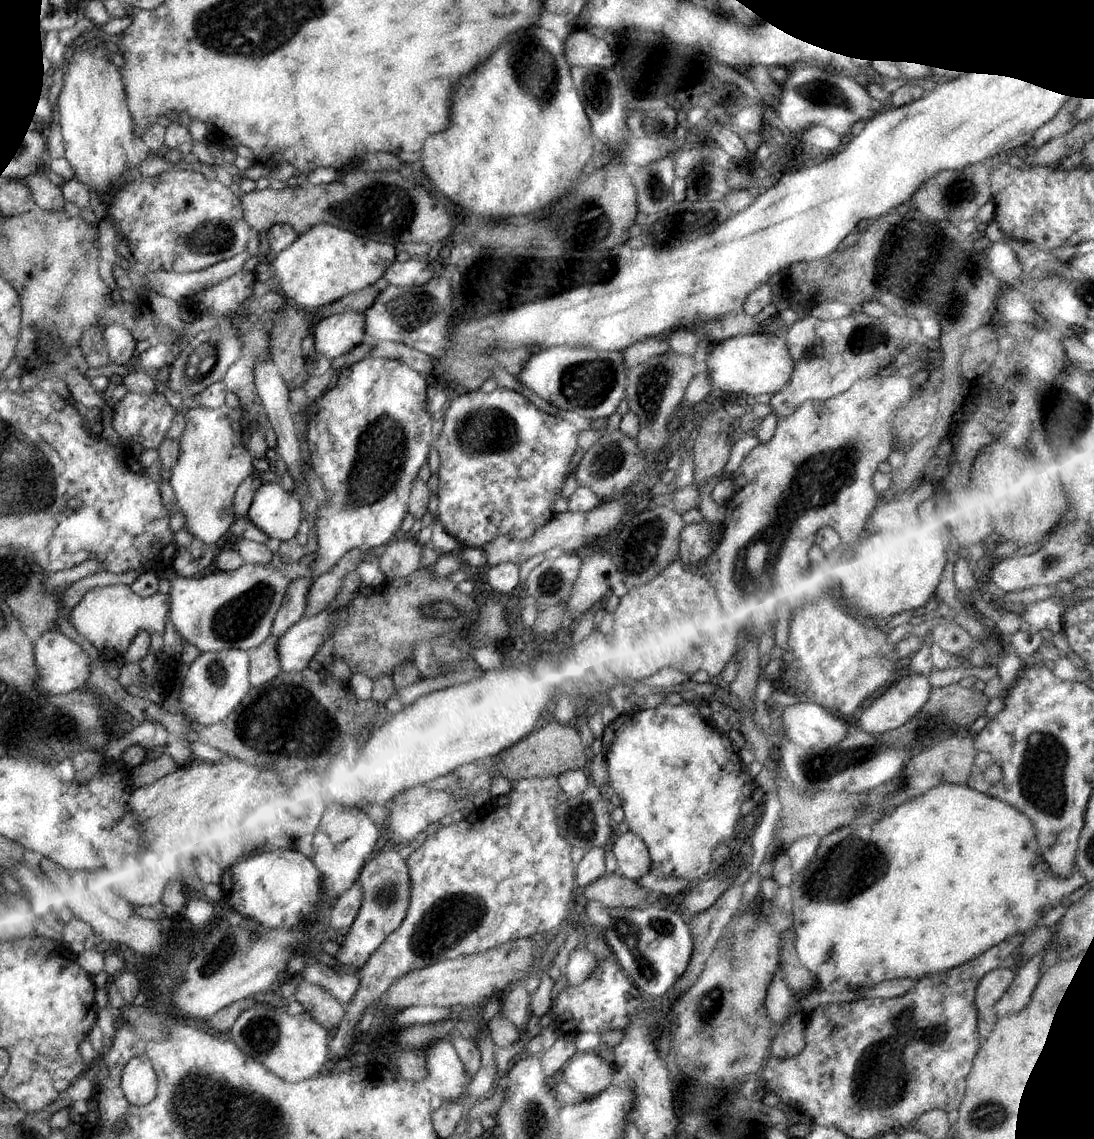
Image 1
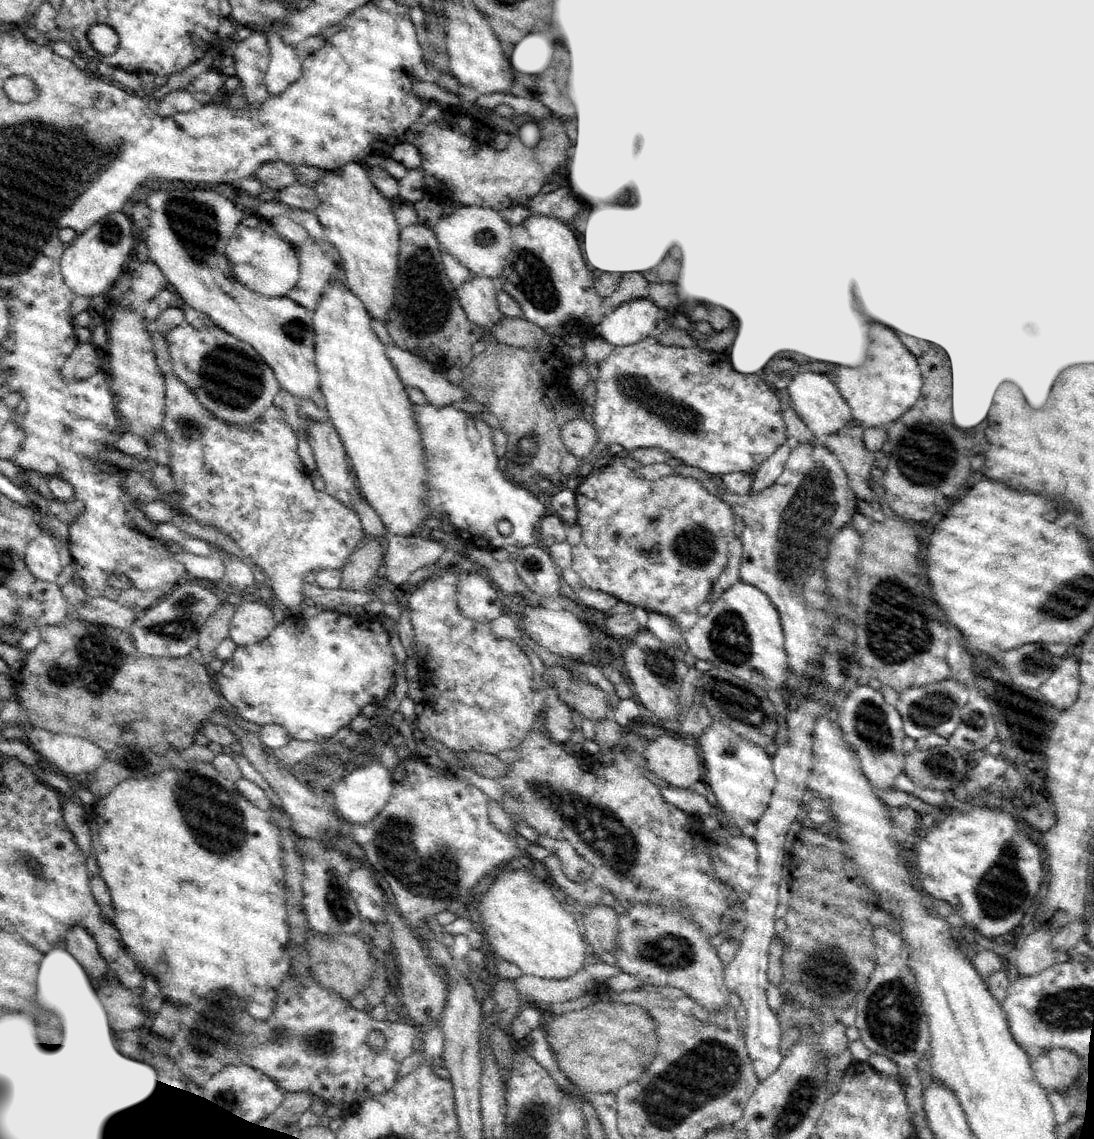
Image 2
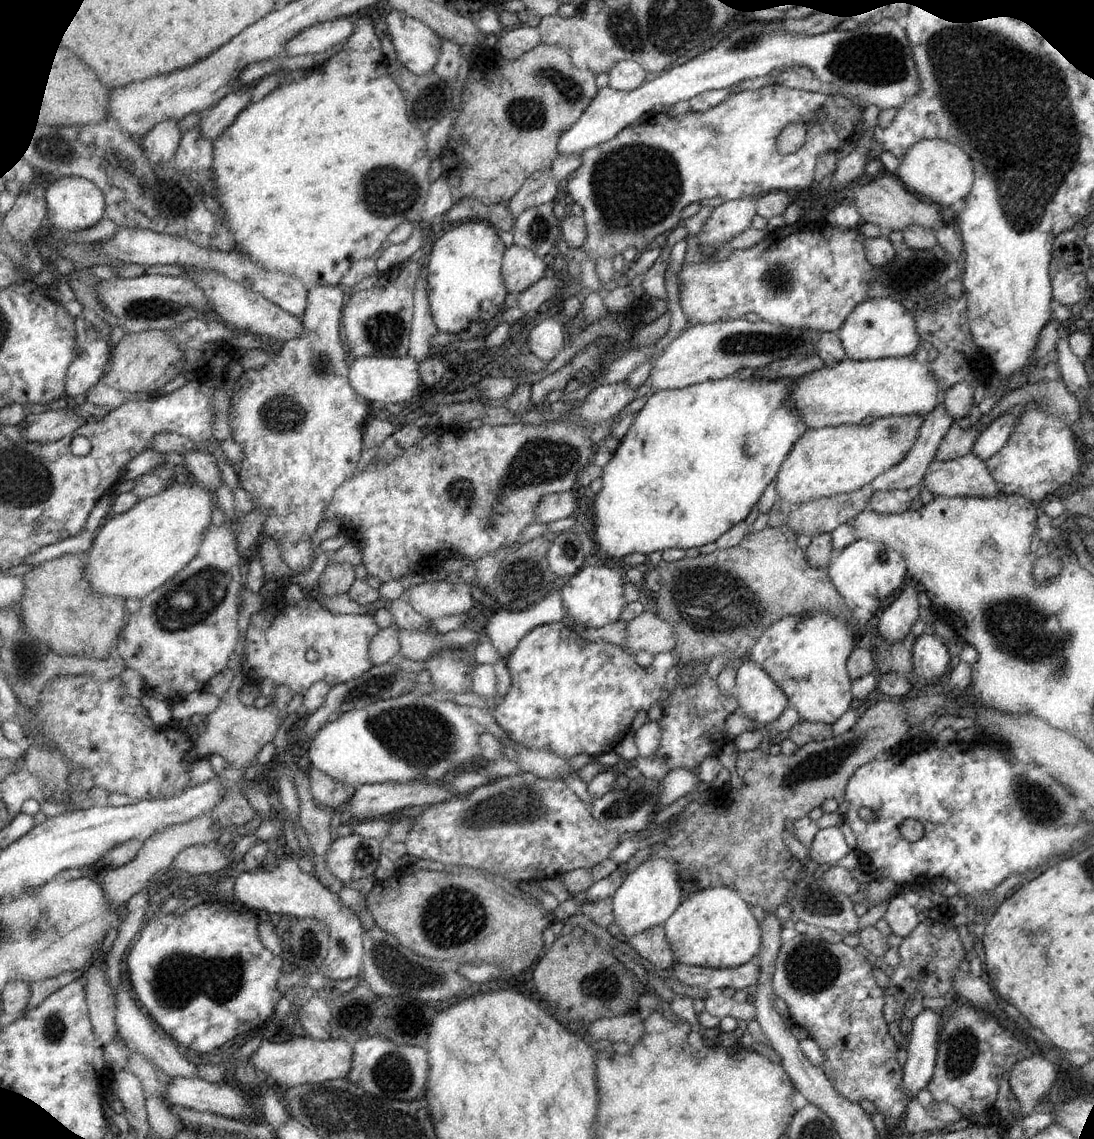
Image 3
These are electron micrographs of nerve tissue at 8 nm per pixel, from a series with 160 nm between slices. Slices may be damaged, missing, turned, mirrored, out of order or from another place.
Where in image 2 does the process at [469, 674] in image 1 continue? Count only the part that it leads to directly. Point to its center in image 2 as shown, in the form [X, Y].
[412, 371]

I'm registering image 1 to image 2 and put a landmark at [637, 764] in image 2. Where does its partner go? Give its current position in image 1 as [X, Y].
[726, 466]

